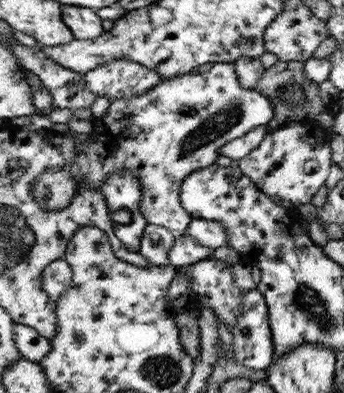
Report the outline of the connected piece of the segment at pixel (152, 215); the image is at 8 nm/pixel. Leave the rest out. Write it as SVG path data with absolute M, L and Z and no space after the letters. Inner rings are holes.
M232 63L214 64L208 71L203 73L189 72L188 74L181 74L172 78L163 78L163 81L157 83L157 86L139 95L135 95L131 98L112 100L109 104L109 108L107 108L107 114L105 114L105 116L101 119L96 119L94 123L95 127L91 130L91 133L89 133L90 137L86 141L88 147L86 147L85 151L79 147L78 157L72 161L72 165L65 165L60 169L49 169L36 180L36 183L34 183L35 200L37 201L37 204L46 211L64 211L67 207L69 207L69 205L71 205L71 203L73 203L73 201L77 198L77 195L79 195L79 191L84 186L88 186L93 190L101 190L105 181L109 179L112 174L121 172L123 169L125 172L130 172L135 180L138 179L138 185L141 190L141 200L138 211L139 214L145 219L145 223L165 227L165 229L171 230L177 235L183 234L185 233L185 230L187 230L189 223L192 223L193 219L191 215L188 215L188 213L184 211L184 207L181 205L179 199L181 185L185 183L185 179L196 170L213 166L220 156L221 149L223 149L227 143L244 137L247 133L249 133L249 131L255 129L256 127L267 126L267 123L273 119L273 115L275 115L275 108L273 108L271 100L269 100L267 96L261 94L258 89L245 88L241 86L239 75L237 75L234 64Z

